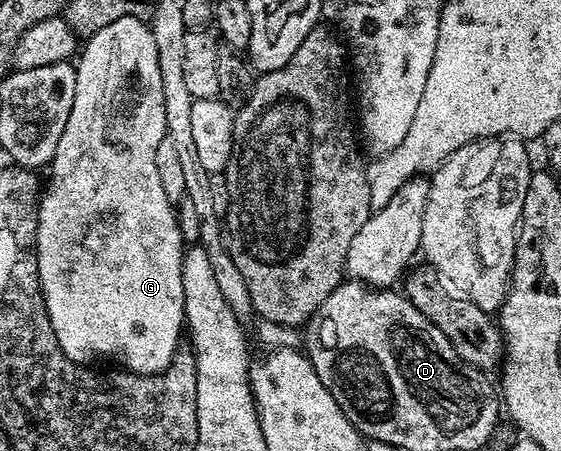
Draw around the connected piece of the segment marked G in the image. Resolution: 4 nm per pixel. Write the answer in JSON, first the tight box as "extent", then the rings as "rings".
{"extent":[34,17,185,375],"rings":[[[120,17],[112,25],[104,25],[100,33],[89,36],[76,59],[76,95],[72,111],[64,131],[57,142],[53,159],[48,164],[50,184],[45,184],[38,201],[38,236],[34,249],[38,252],[38,280],[42,286],[42,299],[46,302],[46,312],[52,321],[56,341],[62,352],[79,365],[94,365],[97,359],[115,359],[119,368],[135,371],[138,375],[158,375],[174,359],[180,349],[178,343],[184,339],[185,293],[181,280],[184,254],[182,231],[178,227],[176,207],[165,196],[160,183],[160,172],[156,167],[156,151],[166,133],[164,113],[164,81],[160,79],[160,57],[156,51],[156,40],[150,32],[149,22],[136,17]]]}

